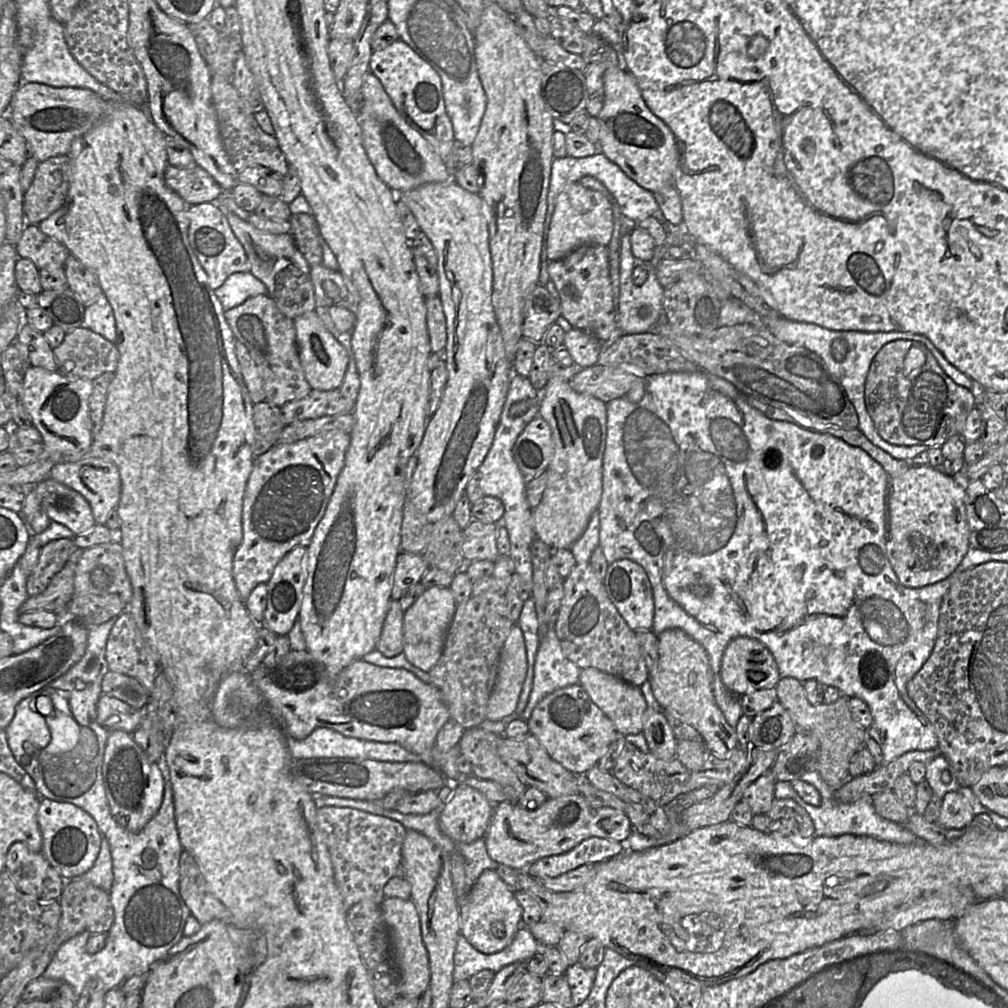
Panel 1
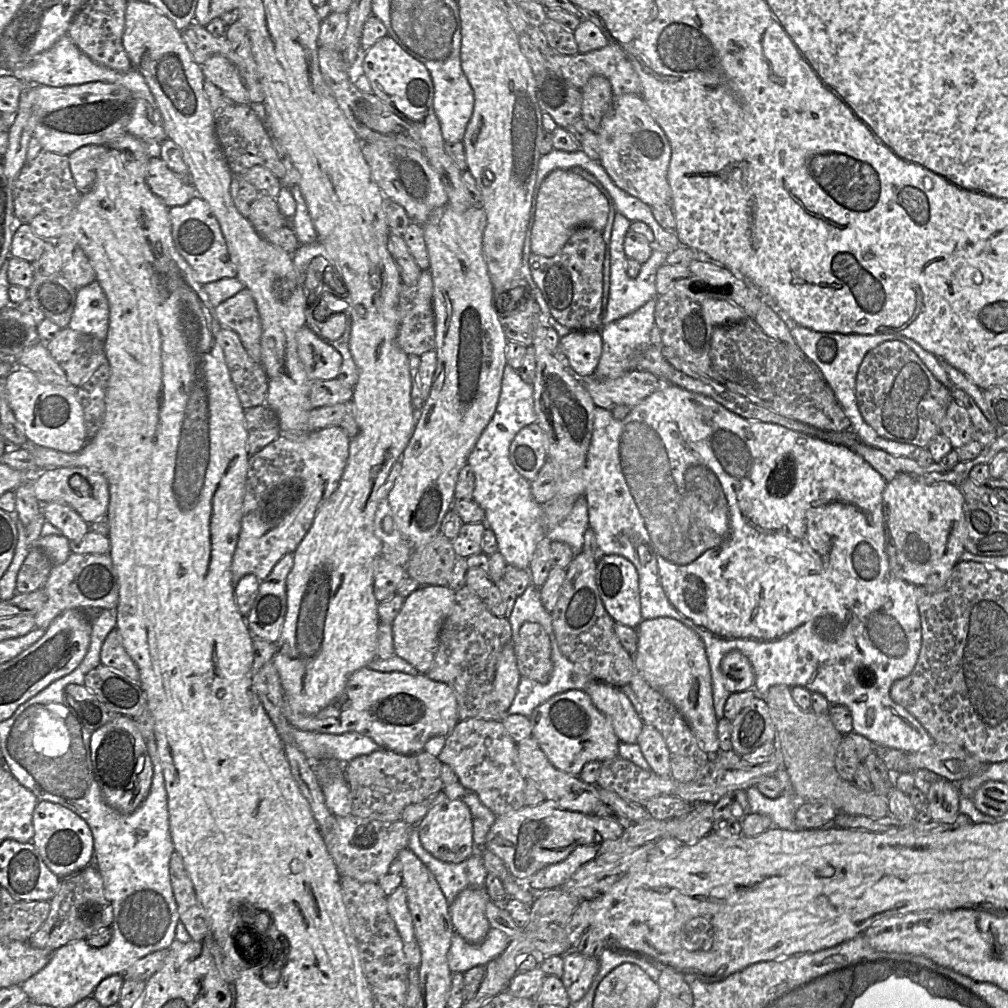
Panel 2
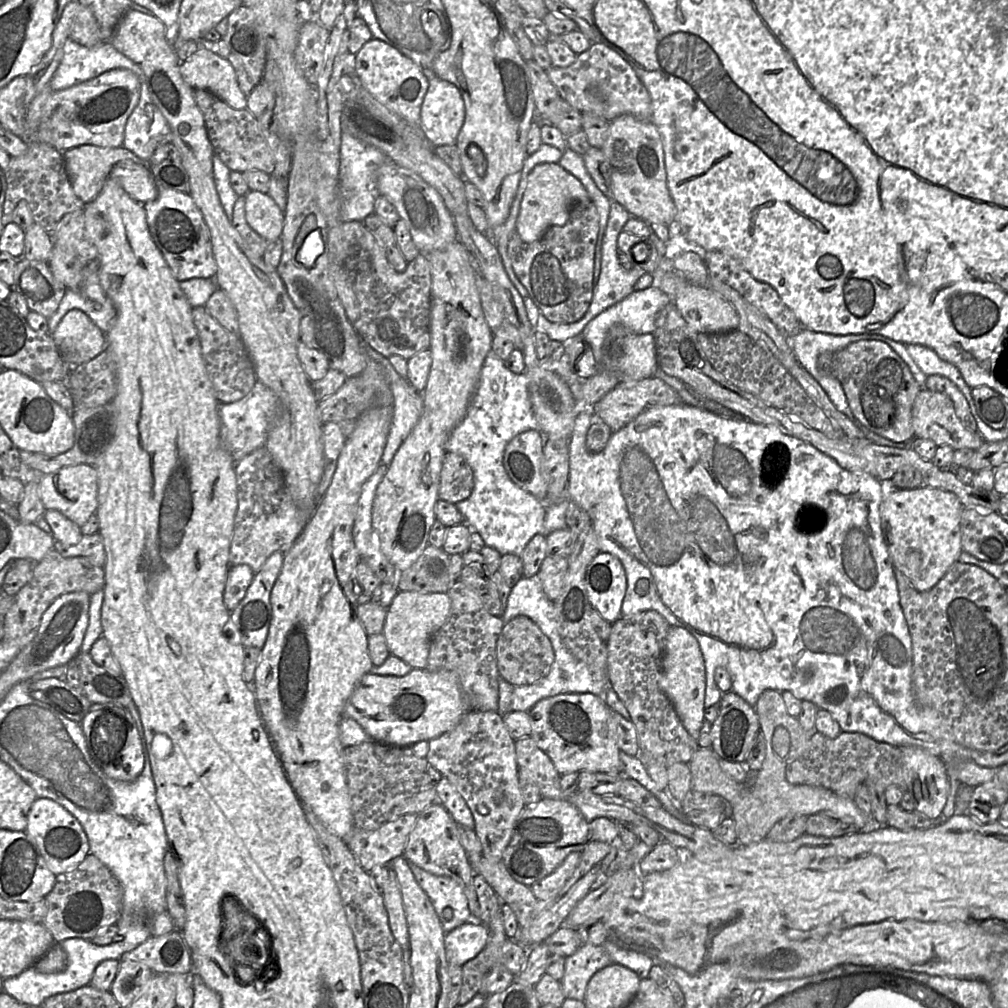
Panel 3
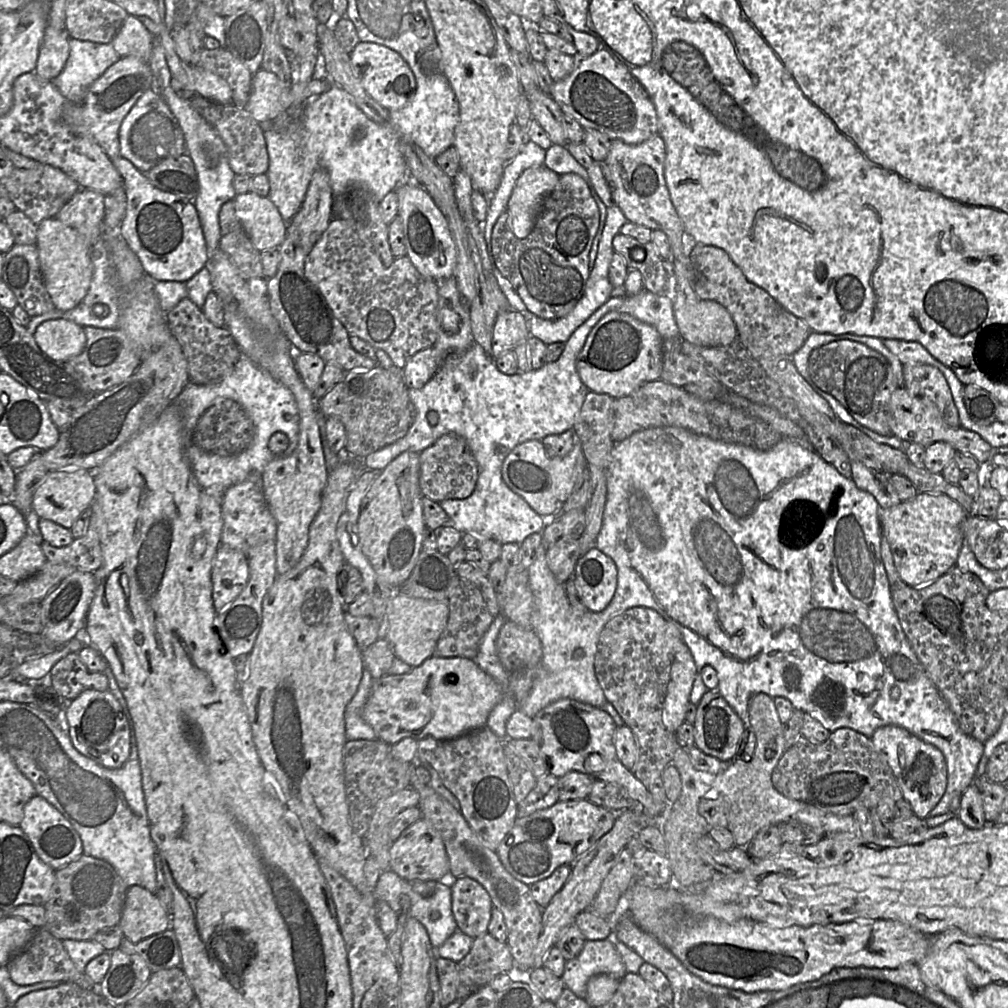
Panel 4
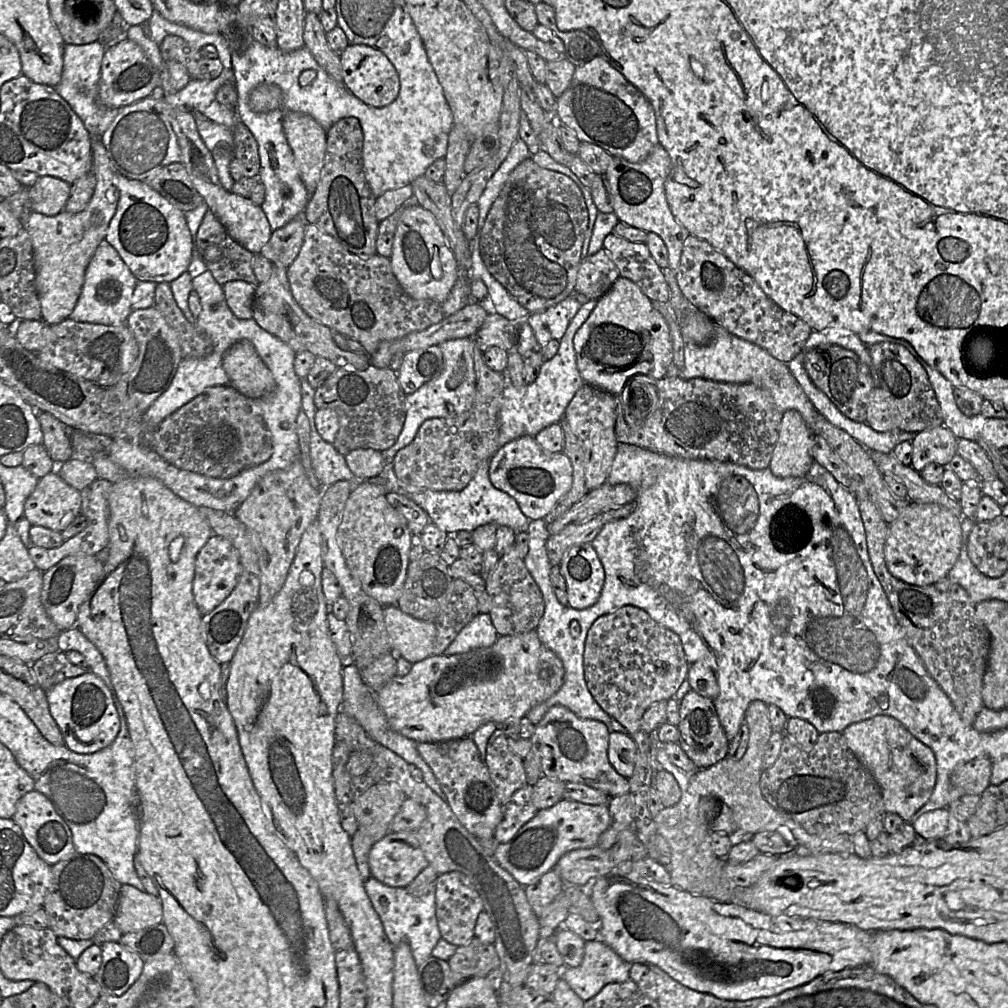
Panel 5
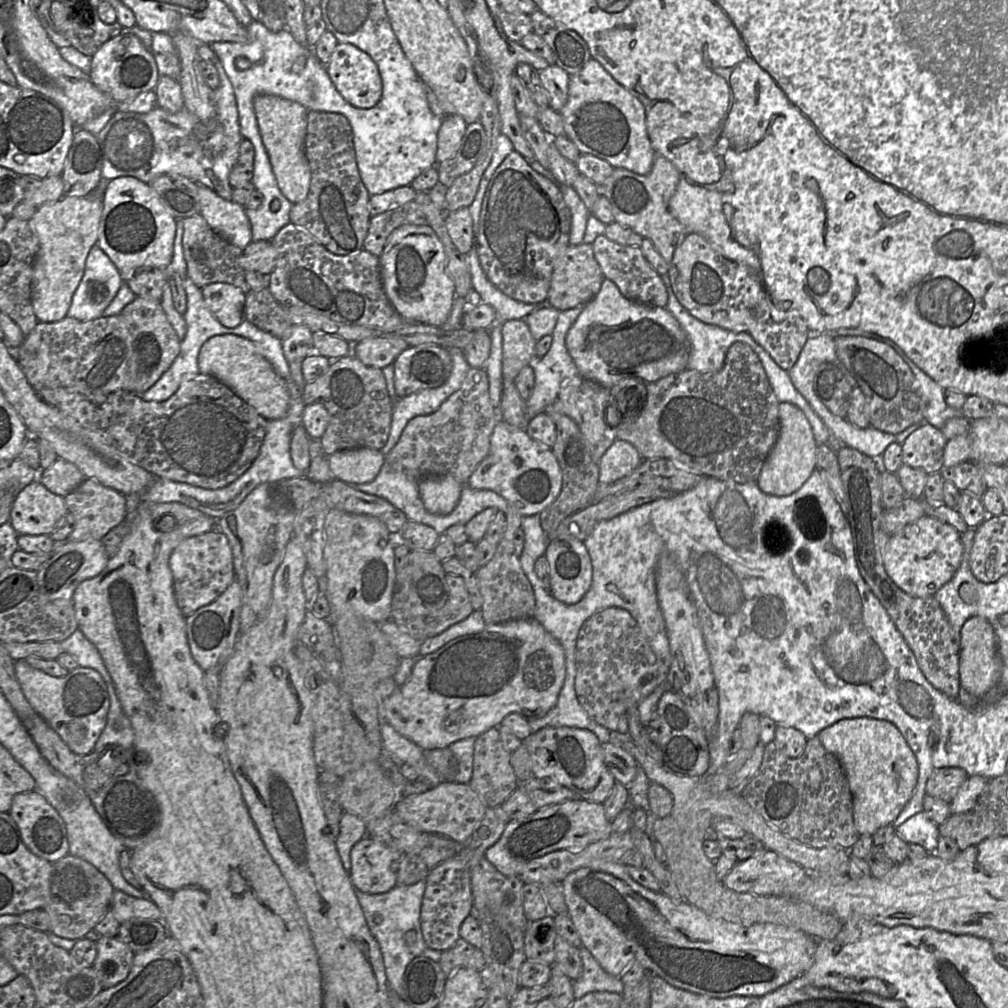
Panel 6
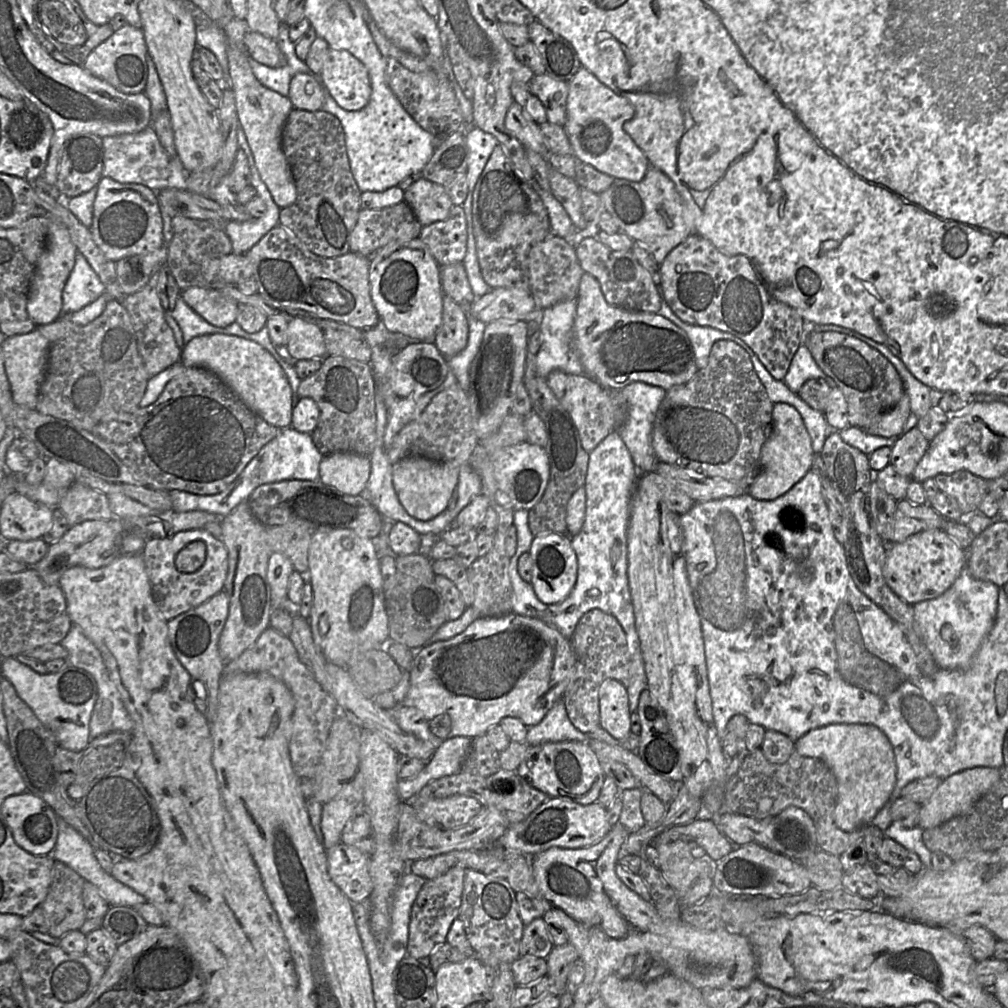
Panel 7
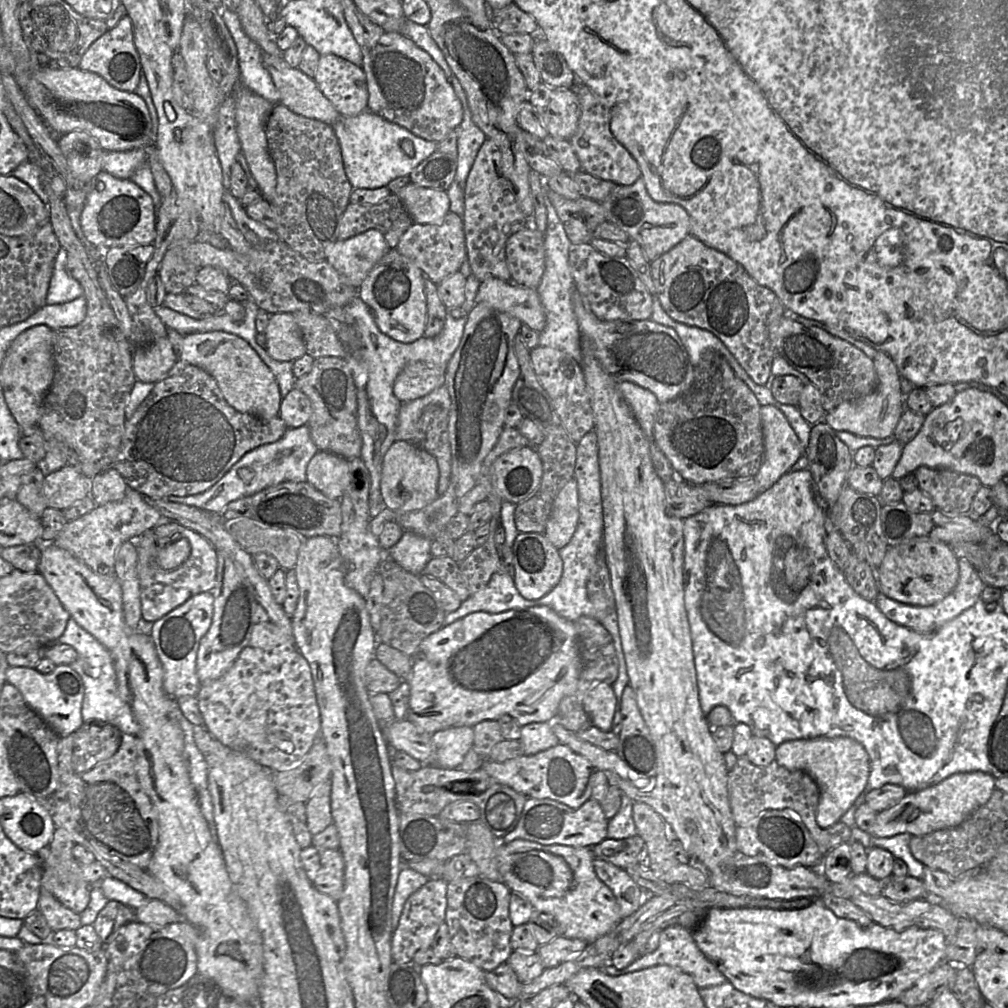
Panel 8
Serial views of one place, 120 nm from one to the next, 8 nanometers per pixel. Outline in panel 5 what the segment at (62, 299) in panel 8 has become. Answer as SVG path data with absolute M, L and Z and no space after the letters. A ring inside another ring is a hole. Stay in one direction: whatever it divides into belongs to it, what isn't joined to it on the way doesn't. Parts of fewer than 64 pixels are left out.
M103 240L97 247L86 270L77 304L69 318L78 322L103 325L123 325L133 311L131 298L138 280L117 250Z

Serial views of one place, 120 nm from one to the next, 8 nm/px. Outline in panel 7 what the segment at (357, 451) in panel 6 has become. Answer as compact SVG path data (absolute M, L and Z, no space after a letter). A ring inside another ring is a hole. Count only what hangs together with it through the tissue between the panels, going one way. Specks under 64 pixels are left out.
M355 453L324 455L319 465L319 480L343 494L360 495L370 477L368 456Z

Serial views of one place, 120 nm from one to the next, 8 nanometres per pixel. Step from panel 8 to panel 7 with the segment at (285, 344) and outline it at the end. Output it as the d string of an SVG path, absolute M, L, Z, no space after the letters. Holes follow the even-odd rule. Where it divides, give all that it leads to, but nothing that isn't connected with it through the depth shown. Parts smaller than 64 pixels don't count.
M295 316L288 321L288 342L285 348L296 360L323 359L327 350L322 329L310 319Z

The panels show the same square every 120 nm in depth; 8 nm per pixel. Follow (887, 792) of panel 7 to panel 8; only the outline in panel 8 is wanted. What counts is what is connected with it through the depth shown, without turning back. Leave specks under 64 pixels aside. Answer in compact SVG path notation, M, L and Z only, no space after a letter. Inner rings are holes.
M815 737L790 740L778 745L775 762L790 771L801 770L811 776L820 789L816 812L817 824L827 829L840 821L854 803L867 791L870 760L865 748L849 737Z

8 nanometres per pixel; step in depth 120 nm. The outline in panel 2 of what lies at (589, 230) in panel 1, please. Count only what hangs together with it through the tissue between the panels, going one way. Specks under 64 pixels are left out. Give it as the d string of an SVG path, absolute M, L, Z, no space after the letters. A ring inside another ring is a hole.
M553 170L536 190L533 222L530 228L531 251L536 255L553 257L580 227L591 227L602 233L608 215L608 199L596 186L571 170Z

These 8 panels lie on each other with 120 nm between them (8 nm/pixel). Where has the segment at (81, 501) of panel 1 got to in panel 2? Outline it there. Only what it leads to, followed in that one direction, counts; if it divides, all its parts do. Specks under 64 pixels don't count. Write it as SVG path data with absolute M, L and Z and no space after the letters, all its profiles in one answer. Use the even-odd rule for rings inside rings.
M56 502L41 504L45 519L68 540L80 540L89 532L89 524L71 507Z

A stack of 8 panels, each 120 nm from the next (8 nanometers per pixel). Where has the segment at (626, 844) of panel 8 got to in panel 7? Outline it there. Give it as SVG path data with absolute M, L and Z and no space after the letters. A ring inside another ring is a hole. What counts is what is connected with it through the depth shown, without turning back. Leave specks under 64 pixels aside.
M696 819L687 825L673 826L656 836L649 844L669 843L683 840L702 847L713 861L719 861L736 846L724 836L712 820Z

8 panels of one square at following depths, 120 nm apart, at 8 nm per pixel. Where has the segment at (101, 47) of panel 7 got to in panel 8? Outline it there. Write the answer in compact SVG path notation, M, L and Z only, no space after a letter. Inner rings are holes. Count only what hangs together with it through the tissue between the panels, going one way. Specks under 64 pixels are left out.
M124 15L117 25L108 29L94 41L83 54L78 68L101 76L111 86L127 92L134 92L142 75L139 53L134 43L134 28L131 18Z

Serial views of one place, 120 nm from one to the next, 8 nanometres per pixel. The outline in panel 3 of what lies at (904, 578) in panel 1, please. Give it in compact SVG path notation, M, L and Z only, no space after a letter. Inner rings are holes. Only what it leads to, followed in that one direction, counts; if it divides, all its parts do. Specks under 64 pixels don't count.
M921 486L915 489L889 488L880 505L881 529L893 568L901 571L919 591L934 587L962 551L961 513L963 505L948 491Z

